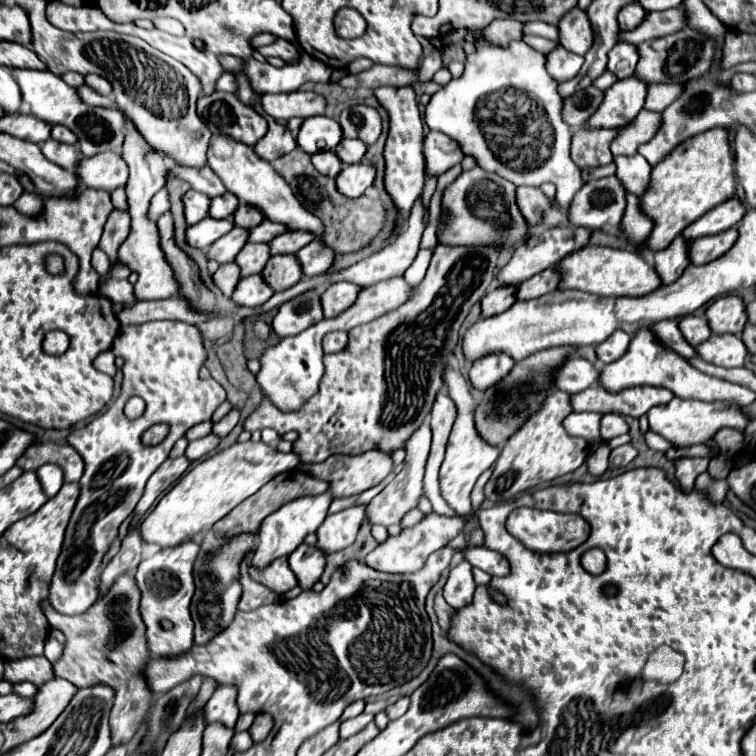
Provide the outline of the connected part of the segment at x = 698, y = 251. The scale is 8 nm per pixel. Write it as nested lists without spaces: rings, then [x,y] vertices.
[[[735,229],[723,231],[721,235],[695,239],[695,241],[689,243],[689,261],[693,265],[705,265],[705,263],[721,257],[725,251],[729,251],[735,241],[737,241]]]

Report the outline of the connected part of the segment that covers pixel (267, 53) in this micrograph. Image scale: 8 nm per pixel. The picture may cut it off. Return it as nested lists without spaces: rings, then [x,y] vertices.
[[[278,39],[271,45],[266,45],[261,47],[258,51],[265,57],[279,57],[285,63],[289,63],[300,54],[297,47],[293,42],[290,42],[285,39]]]

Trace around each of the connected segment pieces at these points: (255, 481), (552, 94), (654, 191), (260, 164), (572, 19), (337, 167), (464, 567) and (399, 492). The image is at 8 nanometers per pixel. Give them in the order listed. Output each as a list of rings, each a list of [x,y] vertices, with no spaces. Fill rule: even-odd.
[[[247,441],[247,443],[235,443],[197,467],[193,467],[185,477],[177,481],[163,497],[161,501],[143,517],[141,523],[141,535],[143,541],[155,543],[161,547],[177,547],[183,541],[193,539],[201,531],[207,531],[223,519],[233,507],[237,507],[241,501],[257,493],[265,483],[269,483],[273,477],[277,477],[283,471],[297,469],[301,465],[301,459],[295,451],[283,453],[263,441]]]
[[[513,41],[509,47],[491,47],[479,45],[473,55],[467,57],[465,73],[459,79],[453,79],[445,87],[441,87],[429,101],[425,109],[425,123],[455,139],[465,155],[477,157],[479,167],[485,171],[497,173],[511,181],[517,187],[531,185],[539,187],[543,183],[557,185],[557,201],[561,203],[563,211],[569,211],[569,205],[575,193],[581,189],[581,169],[569,157],[571,145],[571,129],[565,127],[561,119],[561,95],[557,93],[557,81],[545,71],[545,55],[531,49],[523,41]],[[539,125],[545,125],[549,135],[541,135],[541,149],[539,149]]]
[[[715,127],[709,129],[701,135],[695,135],[693,139],[687,139],[681,143],[677,149],[673,149],[661,163],[657,163],[651,171],[651,187],[647,195],[641,197],[641,203],[645,203],[645,211],[657,219],[657,227],[653,229],[653,239],[649,239],[649,249],[659,251],[665,249],[687,225],[697,221],[701,215],[705,215],[709,209],[721,205],[723,201],[729,201],[735,197],[735,183],[737,183],[737,173],[735,173],[735,157],[731,151],[729,143],[729,129],[725,127]]]
[[[211,135],[207,165],[215,171],[215,175],[219,175],[227,191],[233,193],[239,199],[239,203],[259,209],[265,219],[285,225],[287,231],[307,231],[321,241],[325,231],[325,225],[321,223],[321,219],[301,205],[301,201],[293,195],[291,187],[285,183],[285,179],[281,179],[281,175],[273,171],[271,163],[259,159],[249,145],[229,139],[227,135]]]
[[[577,5],[563,15],[563,19],[559,21],[559,43],[577,55],[585,55],[591,45],[593,45],[593,31],[591,31],[591,23],[587,17],[587,11],[579,9]]]
[[[321,151],[321,155],[313,155],[311,161],[321,175],[337,177],[341,171],[341,161],[337,159],[337,155],[333,155],[333,151]]]
[[[463,561],[455,569],[451,569],[449,579],[443,587],[443,597],[451,607],[459,609],[471,603],[473,591],[475,591],[475,581],[471,575],[471,563]]]
[[[423,423],[407,441],[405,441],[405,451],[407,457],[403,461],[403,469],[399,475],[393,477],[393,481],[367,505],[367,521],[371,525],[393,525],[401,521],[401,515],[405,515],[405,511],[417,507],[417,499],[423,493],[423,475],[425,475],[425,465],[427,465],[427,457],[431,451],[431,427],[427,423]]]

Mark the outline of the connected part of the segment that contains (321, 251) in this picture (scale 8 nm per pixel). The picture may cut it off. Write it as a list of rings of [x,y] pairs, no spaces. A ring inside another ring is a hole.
[[[311,241],[301,251],[297,251],[297,259],[303,267],[303,275],[315,277],[315,275],[323,275],[329,271],[333,263],[333,251],[329,251],[323,241],[321,243]]]

